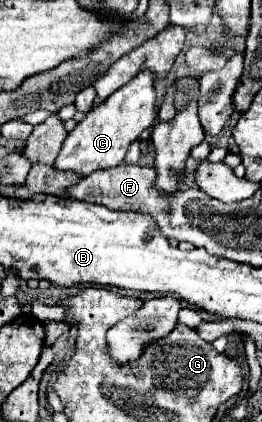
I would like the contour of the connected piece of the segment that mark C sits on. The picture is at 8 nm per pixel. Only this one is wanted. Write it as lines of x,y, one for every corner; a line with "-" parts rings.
141,71
135,79
119,87
75,125
75,129
63,141
63,147
53,167
57,171
73,171
81,177
91,175
99,169
117,167
123,161
129,145
141,135
141,131
151,127
155,117
155,81
149,71

